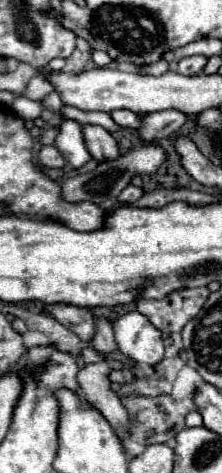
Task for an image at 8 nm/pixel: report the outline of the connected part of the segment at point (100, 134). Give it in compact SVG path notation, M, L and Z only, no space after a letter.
M84 125L84 141L86 141L86 147L88 147L90 155L98 163L102 163L102 161L114 161L120 155L116 141L100 125Z

